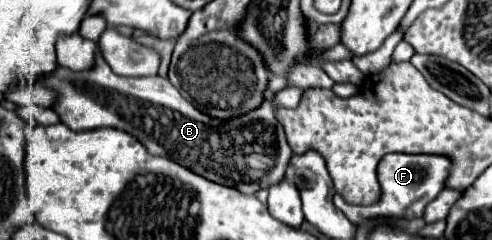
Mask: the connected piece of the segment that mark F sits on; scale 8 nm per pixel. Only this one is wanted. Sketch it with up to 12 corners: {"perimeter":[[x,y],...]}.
{"perimeter":[[389,153],[379,161],[381,199],[333,203],[351,223],[415,219],[437,197],[451,161]]}

